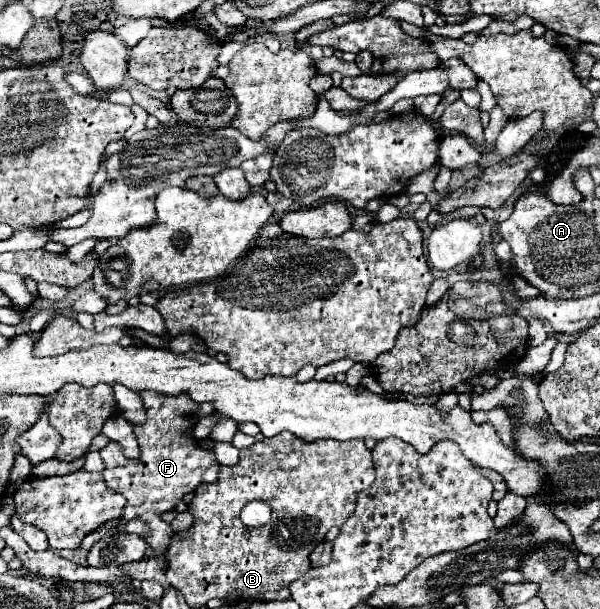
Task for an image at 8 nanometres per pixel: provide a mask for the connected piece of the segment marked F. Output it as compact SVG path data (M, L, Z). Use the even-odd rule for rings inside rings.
M144 390L138 394L146 410L146 420L142 424L132 424L134 436L140 446L140 458L136 460L126 458L118 442L110 442L106 448L100 450L100 456L106 466L106 486L112 488L114 492L120 492L126 498L124 514L120 518L106 522L102 528L112 528L118 524L126 524L130 520L140 520L150 528L148 536L144 536L144 542L152 550L164 552L174 532L170 524L162 520L162 514L166 510L174 510L176 504L182 502L184 494L194 492L198 484L218 480L220 464L216 460L214 450L202 448L198 440L192 436L194 422L196 422L192 410L200 406L198 402L194 402L185 393L166 396L154 390L148 392Z

